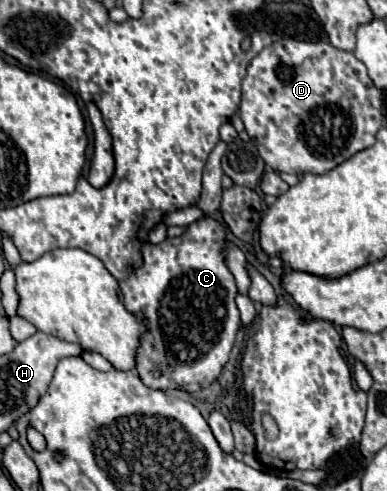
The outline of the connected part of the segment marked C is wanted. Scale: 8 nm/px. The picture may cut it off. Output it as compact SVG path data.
M212 218L192 222L178 238L166 238L160 244L146 244L142 248L144 266L120 282L126 308L148 320L148 332L136 354L138 374L146 386L156 390L198 392L200 388L210 386L228 362L238 332L238 308L234 302L234 276L226 266L226 242L228 238L222 222Z

